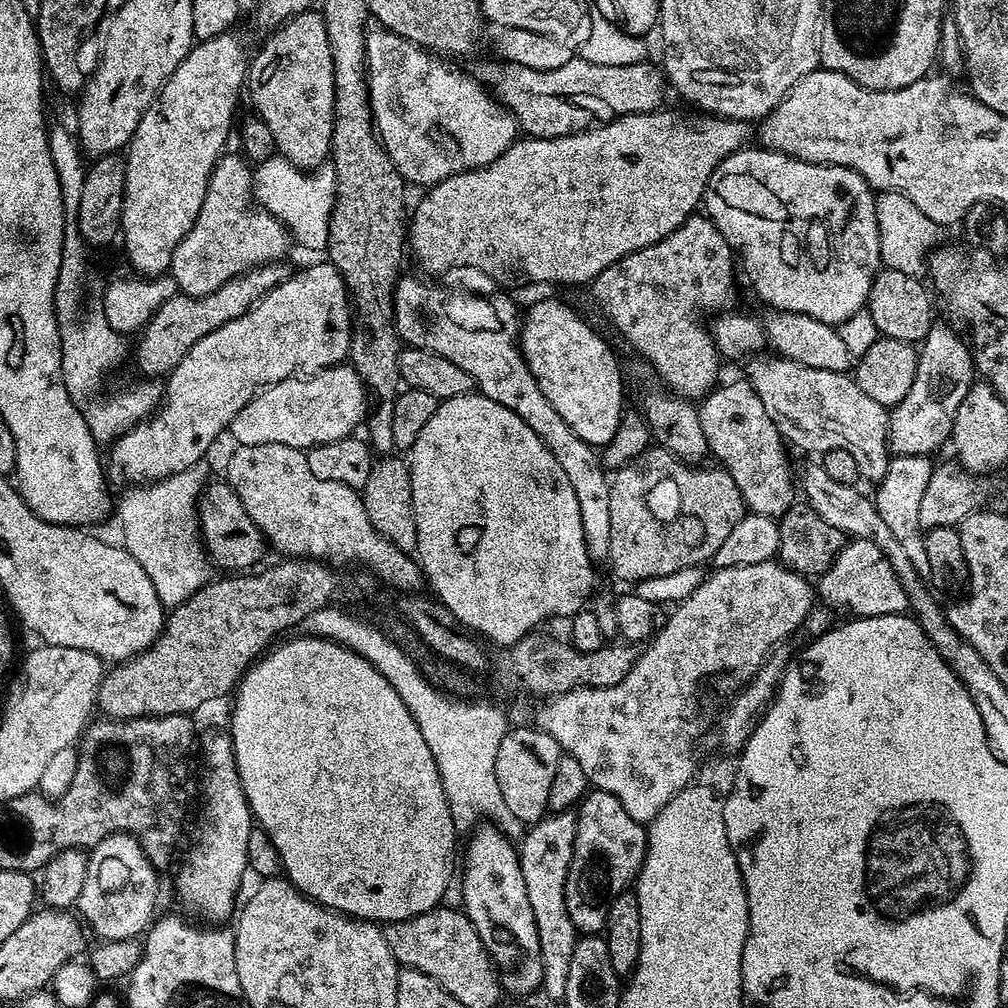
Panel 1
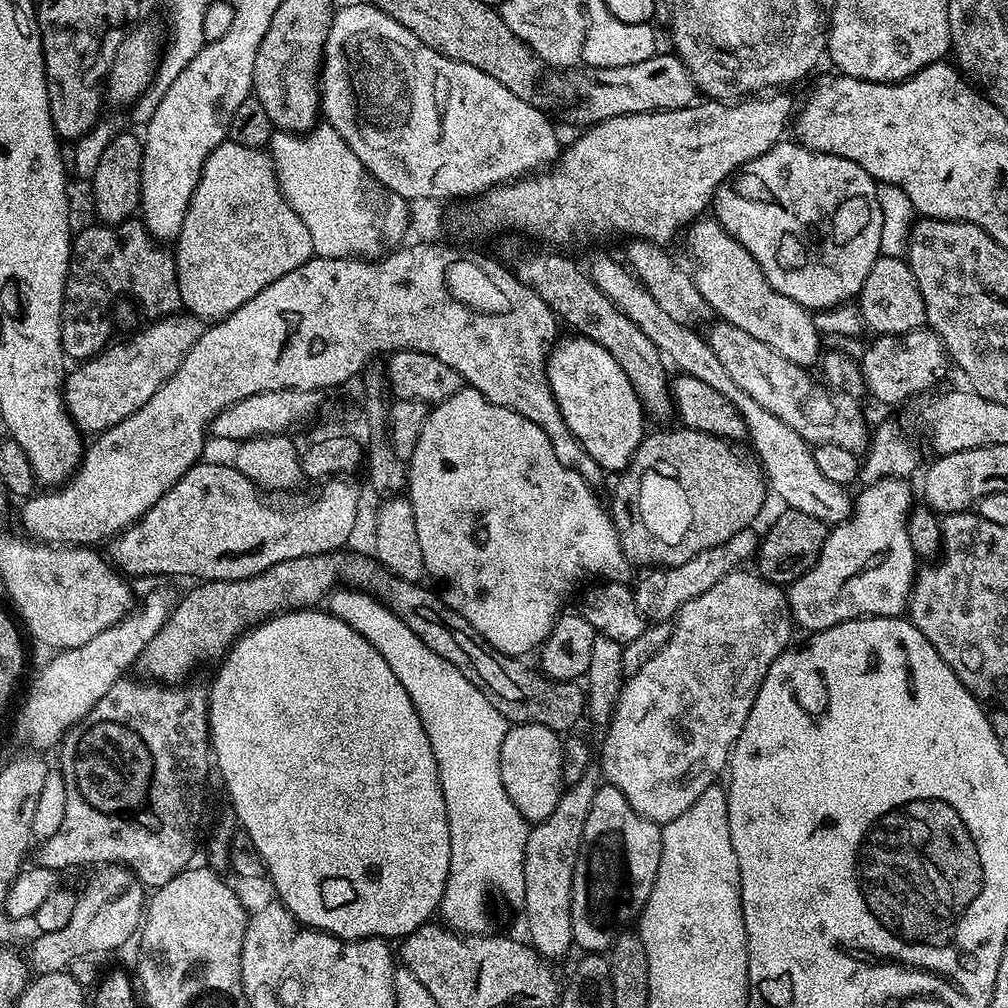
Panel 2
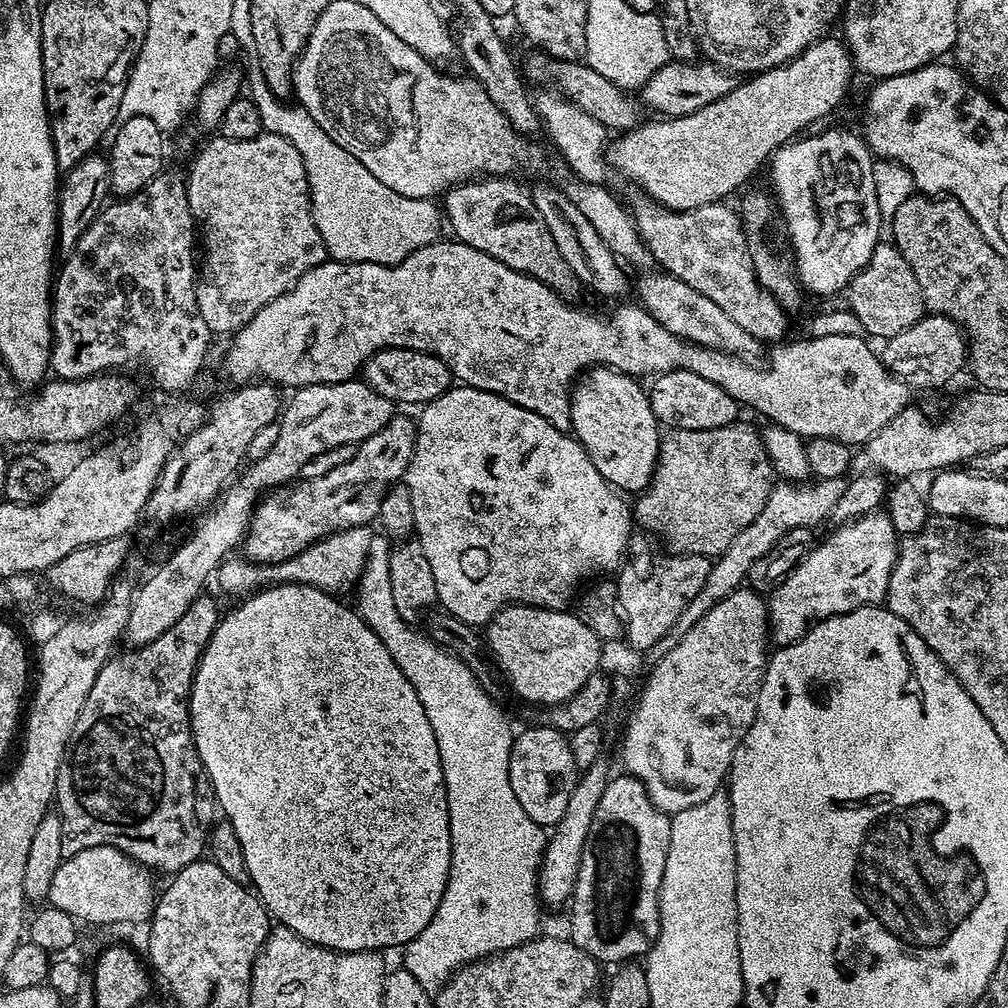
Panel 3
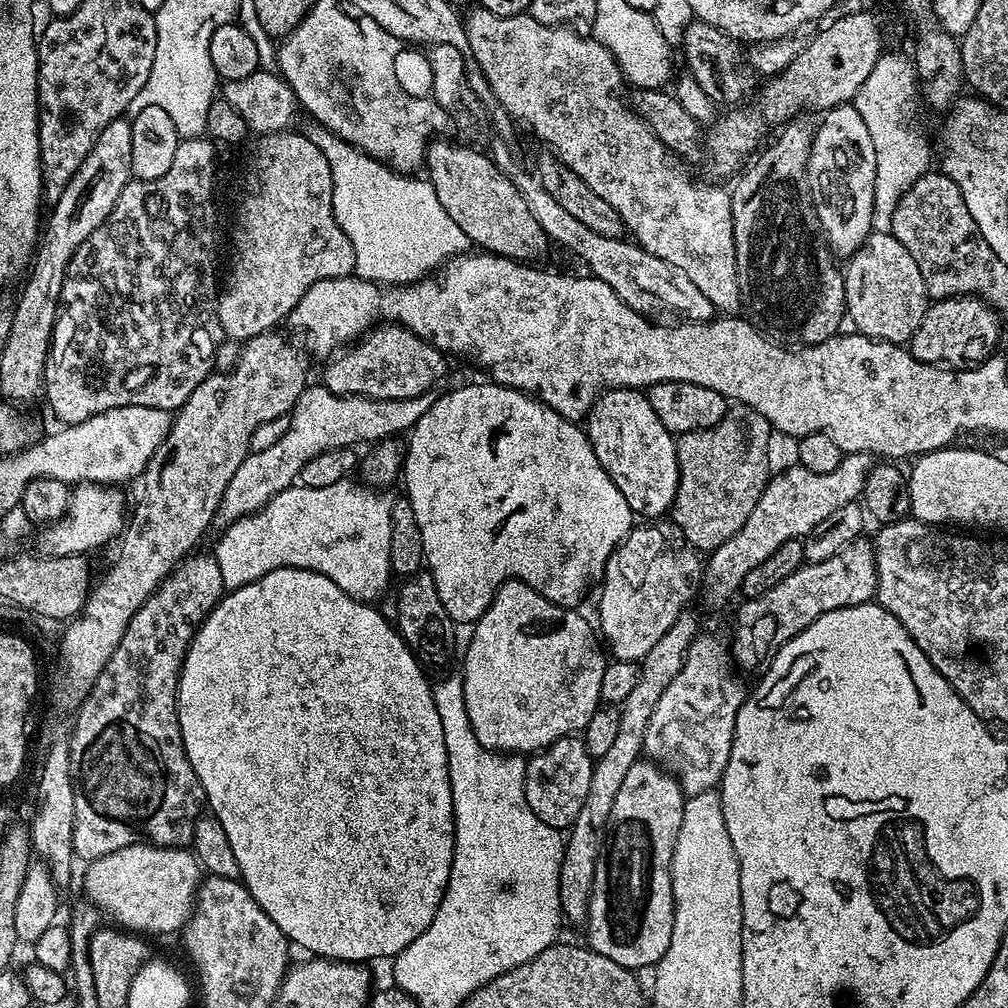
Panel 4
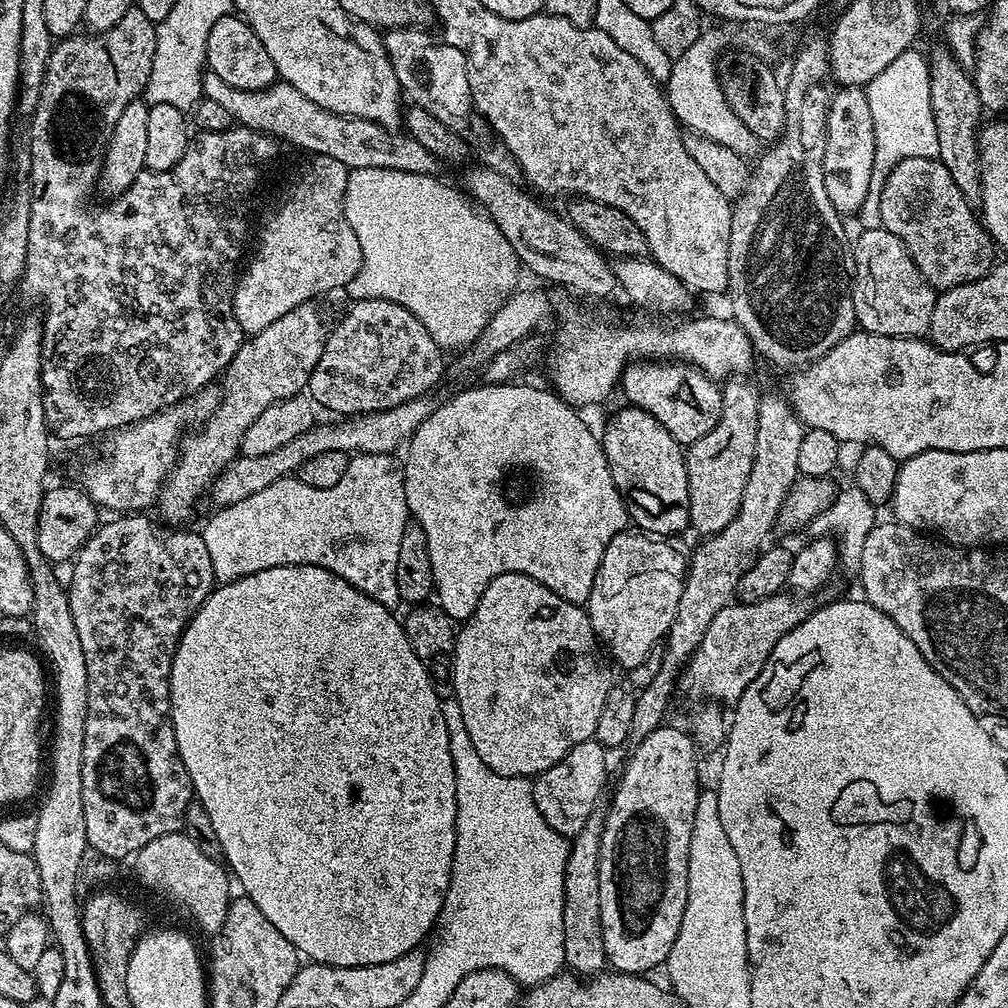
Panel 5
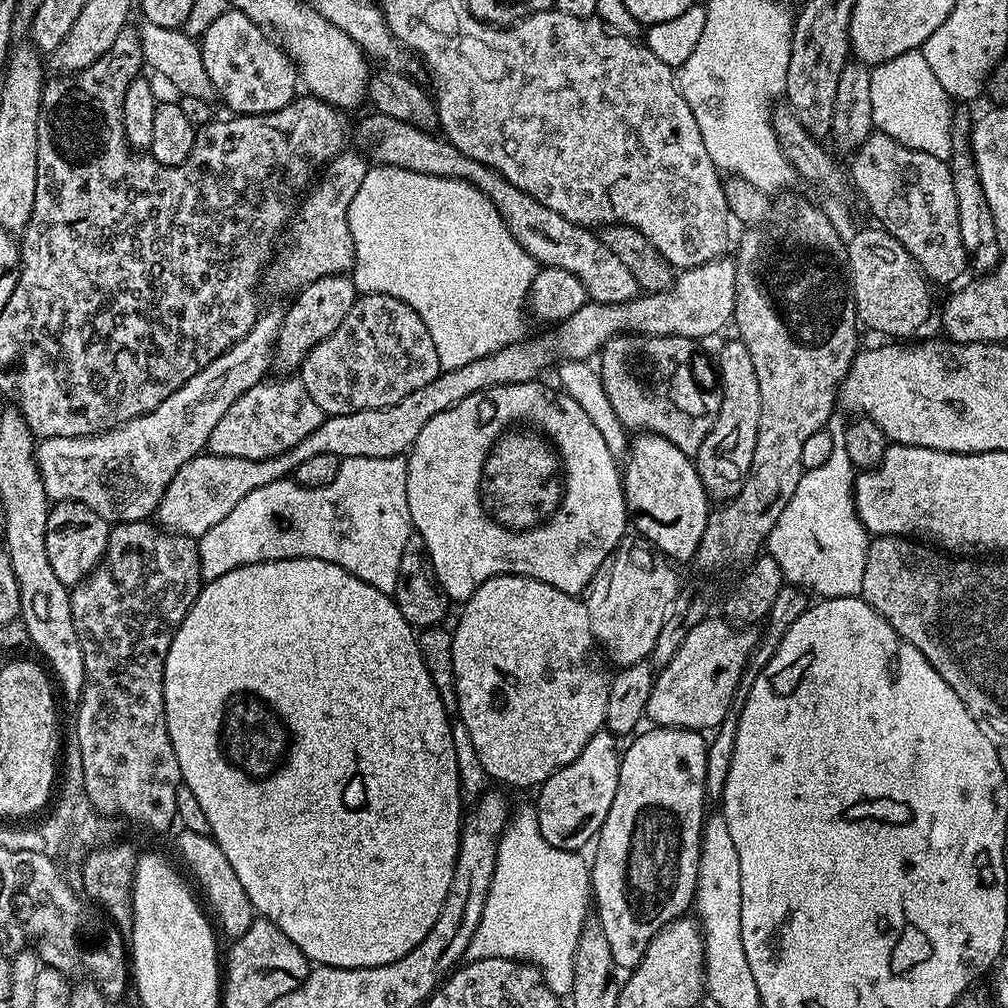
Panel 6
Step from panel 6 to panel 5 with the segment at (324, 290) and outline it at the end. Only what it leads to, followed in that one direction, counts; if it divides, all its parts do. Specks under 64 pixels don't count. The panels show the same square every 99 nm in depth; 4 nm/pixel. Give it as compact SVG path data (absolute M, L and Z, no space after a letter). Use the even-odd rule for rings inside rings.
M309 302L294 306L294 310L282 314L278 322L270 322L266 330L249 335L238 354L234 354L222 376L224 388L220 392L220 403L195 429L197 432L181 443L176 464L160 487L158 509L169 525L180 526L183 520L191 518L196 499L203 492L205 495L221 470L236 459L250 422L254 422L262 410L291 396L301 395L307 389L308 379L310 374L314 374L314 366L318 366L318 358L322 358L330 331L329 325L324 325L324 316L318 305Z

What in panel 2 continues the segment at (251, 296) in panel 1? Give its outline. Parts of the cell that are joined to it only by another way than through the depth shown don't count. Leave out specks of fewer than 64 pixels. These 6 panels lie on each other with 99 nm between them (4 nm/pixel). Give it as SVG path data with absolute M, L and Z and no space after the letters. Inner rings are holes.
M191 314L162 316L151 321L149 328L129 338L125 344L113 343L99 356L85 360L64 377L64 405L81 433L99 434L118 422L130 418L134 410L146 406L167 382L182 358L190 354L194 342L202 338L205 321Z

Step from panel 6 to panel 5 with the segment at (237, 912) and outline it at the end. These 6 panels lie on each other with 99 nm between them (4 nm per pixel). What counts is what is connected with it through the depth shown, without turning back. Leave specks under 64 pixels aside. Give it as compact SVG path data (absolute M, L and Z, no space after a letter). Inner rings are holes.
M182 830L167 832L154 838L154 842L146 842L146 846L136 851L134 863L142 887L149 888L154 895L181 908L207 934L222 930L229 903L234 896L229 873L219 859L202 854L201 847L192 842L186 833Z

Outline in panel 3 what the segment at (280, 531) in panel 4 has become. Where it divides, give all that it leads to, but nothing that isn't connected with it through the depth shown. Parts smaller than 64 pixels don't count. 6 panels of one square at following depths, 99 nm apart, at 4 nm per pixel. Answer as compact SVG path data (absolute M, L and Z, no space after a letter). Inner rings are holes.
M367 527L363 528L341 528L338 532L331 532L329 536L323 536L321 540L316 540L306 550L302 550L294 558L283 560L277 564L253 564L251 560L243 558L226 558L220 563L216 569L214 577L215 583L220 583L220 588L230 595L239 597L243 594L251 593L263 586L271 586L274 584L309 584L315 588L321 588L323 592L333 594L344 594L340 592L351 593L356 585L360 582L360 575L366 566L366 554L370 550L370 542L373 533Z

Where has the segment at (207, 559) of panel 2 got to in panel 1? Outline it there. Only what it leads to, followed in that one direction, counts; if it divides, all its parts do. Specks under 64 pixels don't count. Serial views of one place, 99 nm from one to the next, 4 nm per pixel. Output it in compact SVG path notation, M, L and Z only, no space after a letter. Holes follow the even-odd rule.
M220 478L207 485L200 504L202 539L206 551L217 565L224 570L252 570L264 556L266 541L258 526L246 512L238 494L228 485L227 479ZM220 563L220 564L219 564ZM256 564L256 565L255 565Z

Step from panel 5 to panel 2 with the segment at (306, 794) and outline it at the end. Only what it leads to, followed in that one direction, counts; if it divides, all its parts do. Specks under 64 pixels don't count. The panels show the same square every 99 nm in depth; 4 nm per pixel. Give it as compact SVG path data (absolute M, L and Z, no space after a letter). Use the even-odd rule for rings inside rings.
M300 608L296 612L282 612L278 616L269 616L267 620L257 624L254 628L249 628L239 640L233 644L228 655L219 661L216 677L212 680L212 688L207 689L208 694L208 735L210 737L210 752L214 757L214 768L220 771L220 776L224 779L224 788L228 791L228 796L232 799L232 808L236 811L236 816L240 819L239 827L250 836L257 853L264 863L267 879L272 879L272 884L276 887L279 903L290 910L290 914L299 924L305 928L317 928L320 932L329 932L331 936L336 936L339 940L375 940L377 938L389 938L397 936L403 938L409 936L414 930L429 923L437 915L440 903L443 900L443 891L446 890L446 878L450 870L450 826L446 818L446 802L442 798L442 782L438 778L438 762L434 762L434 750L430 750L430 738L426 738L426 730L422 730L422 718L418 718L418 710L414 710L414 702L410 702L410 694L398 682L394 670L386 663L386 658L354 630L342 618L332 615L331 611L320 612L316 608Z

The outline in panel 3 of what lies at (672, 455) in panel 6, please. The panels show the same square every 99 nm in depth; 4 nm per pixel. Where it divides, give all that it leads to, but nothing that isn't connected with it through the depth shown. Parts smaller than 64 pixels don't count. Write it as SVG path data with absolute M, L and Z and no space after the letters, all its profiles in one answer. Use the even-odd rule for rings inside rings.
M597 366L587 369L572 386L572 432L590 462L594 462L594 470L602 474L607 484L624 494L639 494L647 488L652 481L660 449L662 428L648 401L645 385L640 384L643 383L639 379L618 372L611 366Z

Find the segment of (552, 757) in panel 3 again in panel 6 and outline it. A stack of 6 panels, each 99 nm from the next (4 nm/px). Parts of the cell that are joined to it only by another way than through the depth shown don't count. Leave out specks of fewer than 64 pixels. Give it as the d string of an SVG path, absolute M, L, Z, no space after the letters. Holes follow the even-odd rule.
M601 730L590 738L590 742L566 766L562 766L545 784L539 785L540 804L536 808L538 814L538 826L542 830L542 838L550 842L550 846L558 846L558 850L570 850L571 852L580 852L584 847L591 845L600 834L602 822L606 822L606 814L610 814L610 806L614 803L614 794L618 790L618 774L620 773L621 749L618 747L617 737L613 736L607 730Z

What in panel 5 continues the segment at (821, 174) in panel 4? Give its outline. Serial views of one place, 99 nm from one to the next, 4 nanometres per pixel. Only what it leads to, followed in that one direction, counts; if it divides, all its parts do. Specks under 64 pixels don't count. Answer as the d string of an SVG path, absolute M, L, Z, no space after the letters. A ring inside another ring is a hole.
M844 86L840 93L831 97L828 106L828 133L826 134L826 158L824 159L824 181L826 194L830 194L830 202L841 214L859 213L862 202L866 202L866 194L873 191L872 167L874 166L874 118L870 118L868 94L860 86Z

